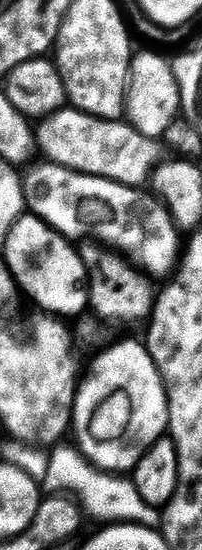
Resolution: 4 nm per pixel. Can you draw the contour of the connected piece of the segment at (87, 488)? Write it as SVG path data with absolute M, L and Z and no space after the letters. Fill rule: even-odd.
M56 446L46 460L44 479L41 482L44 492L66 493L68 496L74 497L80 508L83 508L90 518L92 515L99 525L134 523L136 527L152 529L160 526L160 508L141 501L141 493L137 493L137 485L130 478L122 479L119 475L106 475L105 472L90 467L83 460L86 458L81 454L78 446L67 446Z

